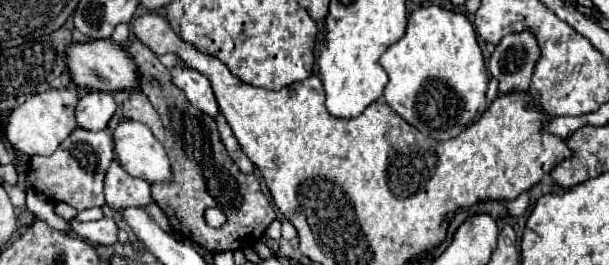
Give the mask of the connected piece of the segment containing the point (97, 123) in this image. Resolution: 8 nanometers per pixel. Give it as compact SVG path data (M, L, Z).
M91 91L79 99L79 105L75 109L77 125L89 131L107 129L107 123L115 115L115 111L117 111L117 103L111 93Z

